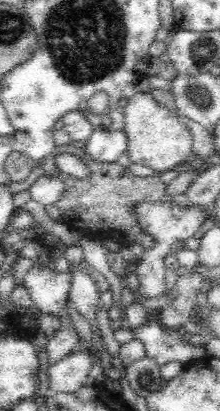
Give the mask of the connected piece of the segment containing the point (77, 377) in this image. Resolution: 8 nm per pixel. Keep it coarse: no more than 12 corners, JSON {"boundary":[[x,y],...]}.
{"boundary":[[89,346],[48,368],[49,393],[72,393],[90,383]]}

